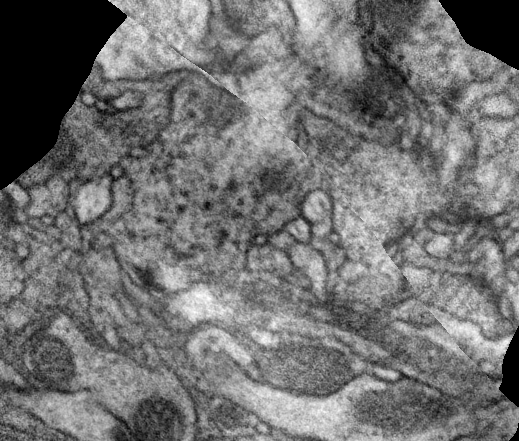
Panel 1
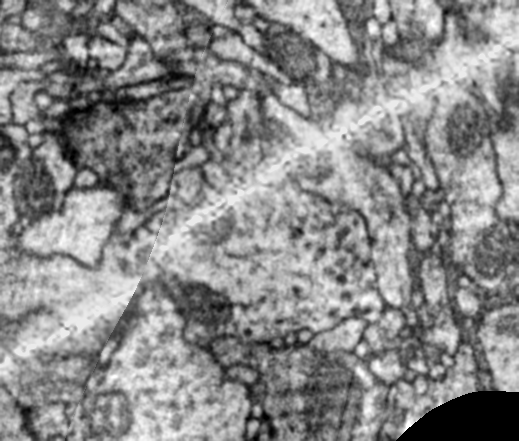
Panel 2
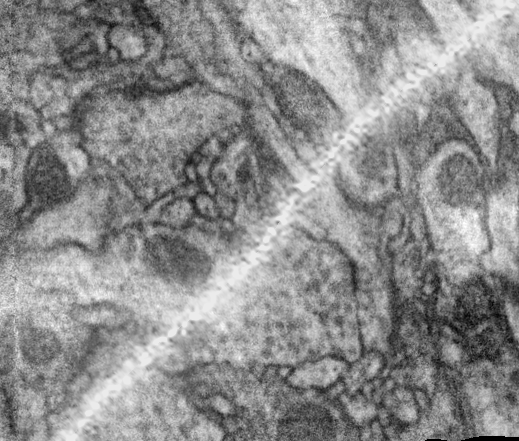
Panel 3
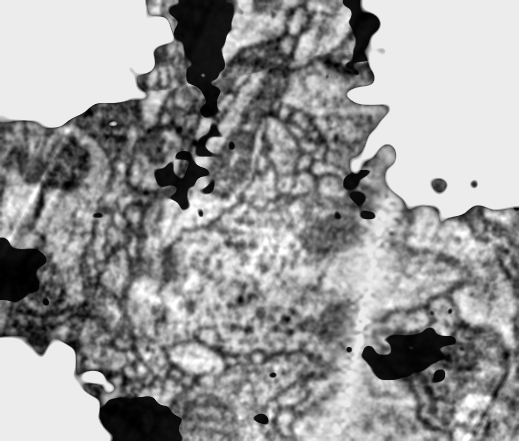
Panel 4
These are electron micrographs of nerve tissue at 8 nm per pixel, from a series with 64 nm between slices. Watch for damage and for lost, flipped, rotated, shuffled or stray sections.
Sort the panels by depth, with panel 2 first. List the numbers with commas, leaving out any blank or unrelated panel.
2, 3, 4, 1

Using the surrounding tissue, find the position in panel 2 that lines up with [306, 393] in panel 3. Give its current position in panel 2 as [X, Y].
[330, 355]

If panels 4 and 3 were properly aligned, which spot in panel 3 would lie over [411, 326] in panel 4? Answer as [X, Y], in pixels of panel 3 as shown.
[90, 320]

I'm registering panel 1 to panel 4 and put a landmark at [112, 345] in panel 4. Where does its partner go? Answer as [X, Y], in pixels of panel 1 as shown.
[50, 268]

